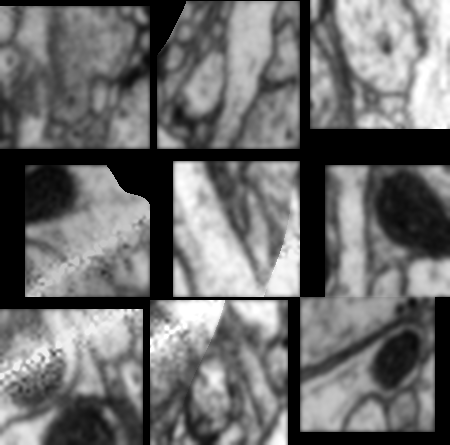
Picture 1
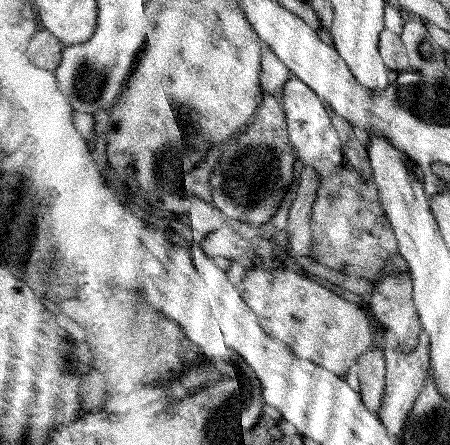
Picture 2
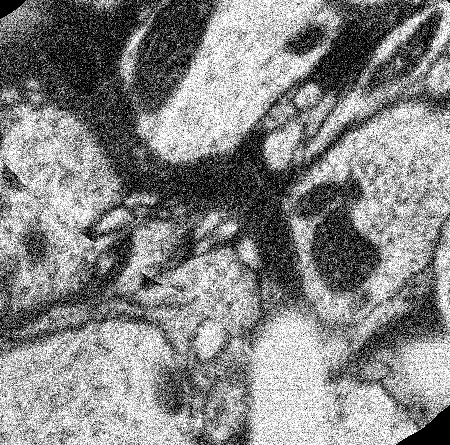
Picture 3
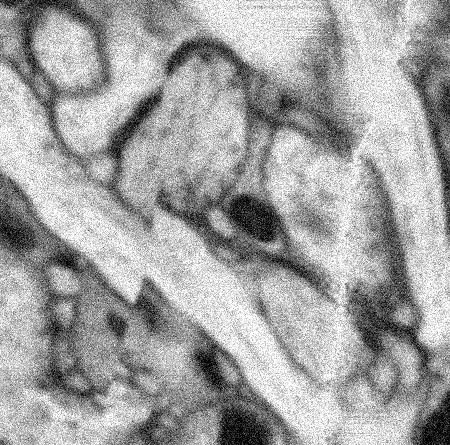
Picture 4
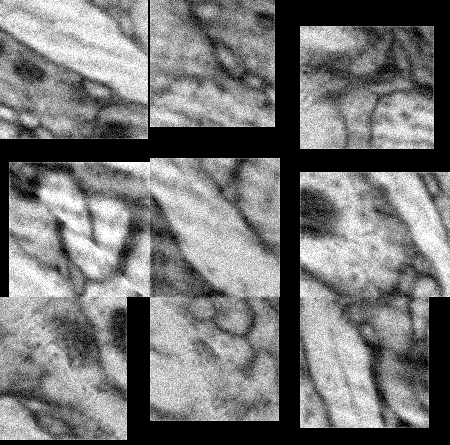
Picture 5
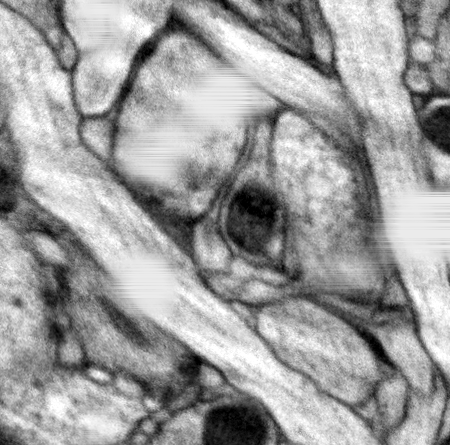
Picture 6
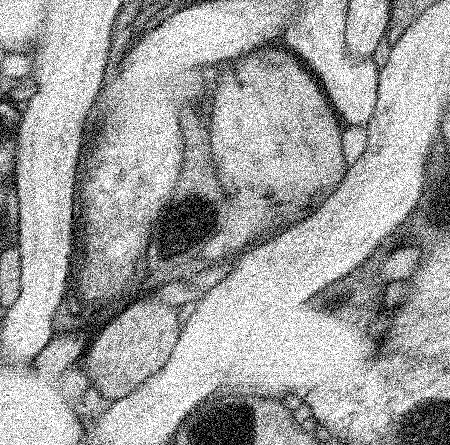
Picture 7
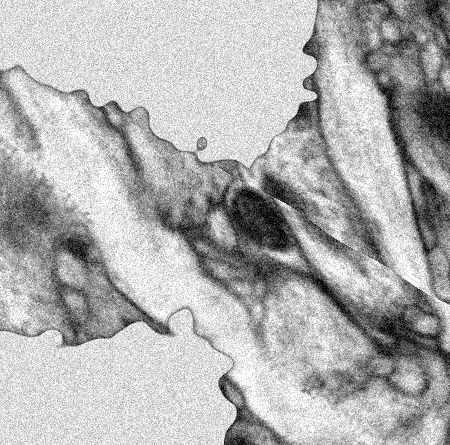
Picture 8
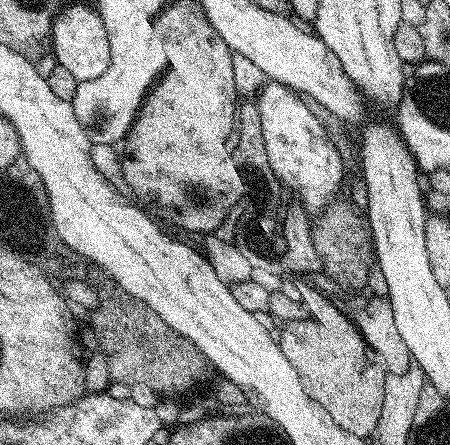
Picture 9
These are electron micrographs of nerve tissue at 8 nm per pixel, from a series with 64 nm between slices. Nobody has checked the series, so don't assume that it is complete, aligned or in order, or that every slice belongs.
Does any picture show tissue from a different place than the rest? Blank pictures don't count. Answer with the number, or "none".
3

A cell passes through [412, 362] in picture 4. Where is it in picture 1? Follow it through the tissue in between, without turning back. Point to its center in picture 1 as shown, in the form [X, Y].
[289, 63]

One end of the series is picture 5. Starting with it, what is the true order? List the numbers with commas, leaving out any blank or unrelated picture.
5, 8, 4, 7, 6, 9, 2, 1

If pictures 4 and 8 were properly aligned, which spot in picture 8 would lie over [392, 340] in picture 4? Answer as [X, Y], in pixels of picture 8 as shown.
[414, 348]

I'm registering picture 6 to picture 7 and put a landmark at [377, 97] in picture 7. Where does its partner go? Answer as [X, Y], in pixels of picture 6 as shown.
[72, 96]

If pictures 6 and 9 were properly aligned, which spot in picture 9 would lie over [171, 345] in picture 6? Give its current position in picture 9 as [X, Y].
[189, 355]

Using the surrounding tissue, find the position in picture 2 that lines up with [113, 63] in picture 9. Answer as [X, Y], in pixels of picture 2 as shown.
[102, 26]

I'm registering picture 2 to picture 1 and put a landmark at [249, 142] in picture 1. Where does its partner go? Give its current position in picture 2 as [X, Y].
[371, 200]

